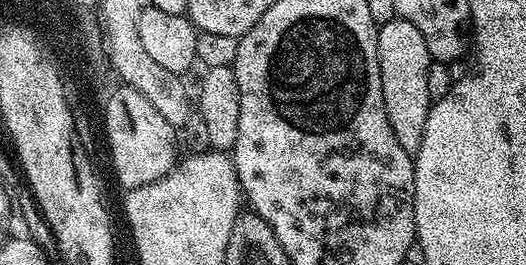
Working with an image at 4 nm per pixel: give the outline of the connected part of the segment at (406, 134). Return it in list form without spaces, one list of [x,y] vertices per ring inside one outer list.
[[[397,17],[376,32],[378,41],[378,69],[382,77],[382,101],[386,105],[386,117],[398,145],[406,153],[415,157],[422,145],[422,132],[426,129],[426,117],[430,113],[433,101],[430,97],[430,85],[426,85],[428,70],[433,57],[426,49],[426,40],[422,33],[410,25],[410,21]]]

